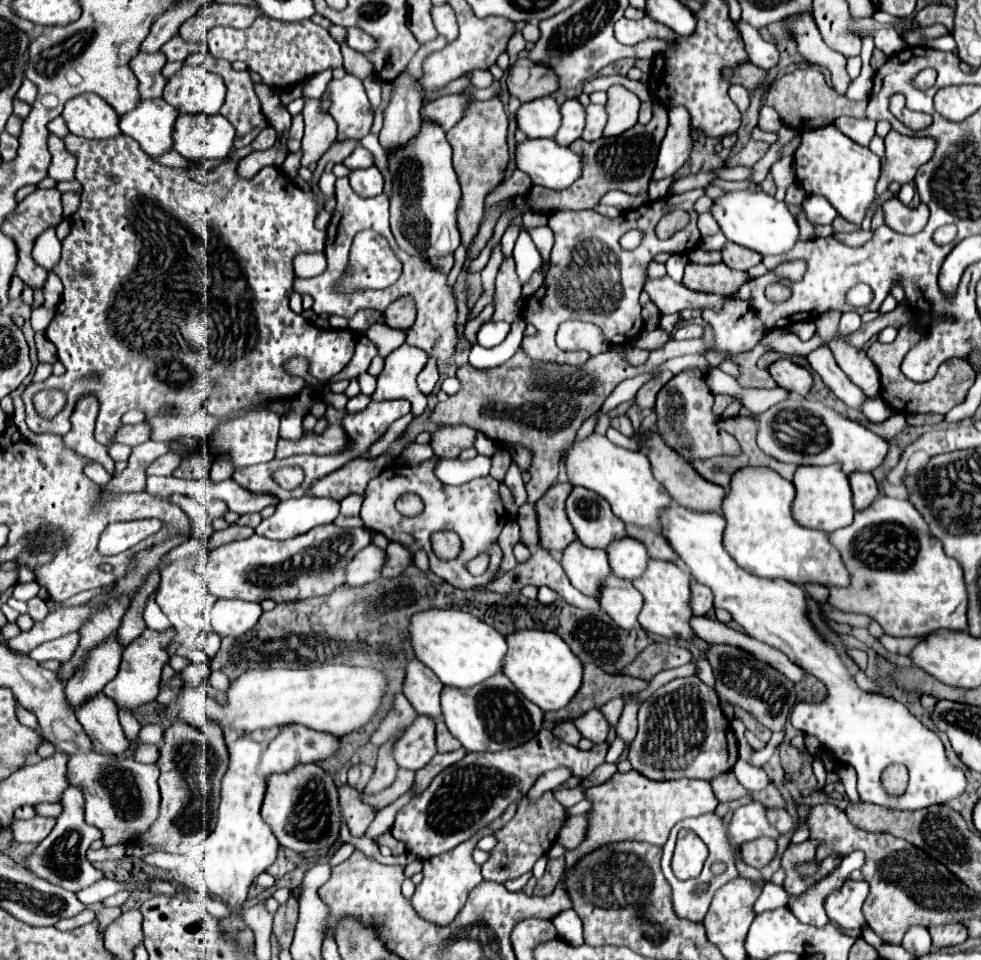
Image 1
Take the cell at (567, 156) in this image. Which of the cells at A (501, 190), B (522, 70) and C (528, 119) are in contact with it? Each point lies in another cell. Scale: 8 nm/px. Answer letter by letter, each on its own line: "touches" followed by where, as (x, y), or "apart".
A: touches (525, 174)
B: apart
C: touches (540, 137)

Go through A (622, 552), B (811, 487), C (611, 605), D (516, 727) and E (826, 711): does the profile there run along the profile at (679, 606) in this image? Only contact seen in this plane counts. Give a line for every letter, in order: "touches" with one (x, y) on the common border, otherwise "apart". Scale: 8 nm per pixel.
A: touches (643, 571)
B: apart
C: touches (642, 600)
D: apart
E: touches (687, 569)

